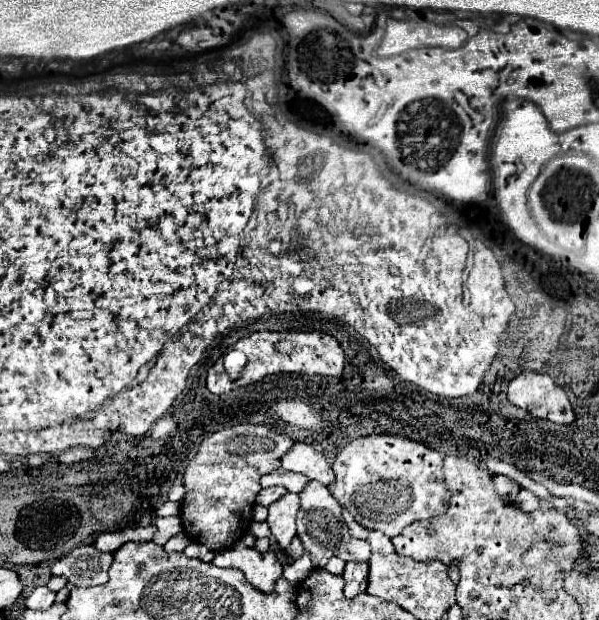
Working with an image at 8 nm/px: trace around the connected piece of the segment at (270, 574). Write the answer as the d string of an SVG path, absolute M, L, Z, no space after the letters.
M237 543L231 549L223 549L215 553L213 565L217 567L235 567L243 571L245 579L259 591L269 593L273 591L275 581L281 577L283 567L273 551L267 551L265 555L257 553L253 547L247 547L243 543Z

